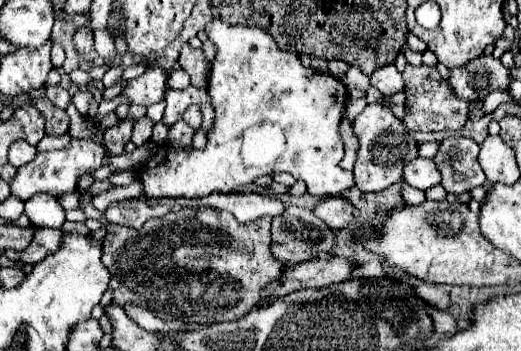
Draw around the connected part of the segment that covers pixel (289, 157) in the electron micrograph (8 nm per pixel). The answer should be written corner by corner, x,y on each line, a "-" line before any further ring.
212,19
210,23
206,23
204,31
216,47
216,59
212,63
212,73
208,81
216,121
208,133
208,145
204,149
158,147
156,153
140,169
144,195
156,199
196,199
206,197
212,191
230,193
262,175
274,175
282,171
290,173
294,179
302,179
308,187
308,193
316,197
340,195
346,189
354,187
352,171
346,171
338,165
344,157
344,143
338,133
338,125
346,109
346,87
330,73
306,69
296,53
282,51
276,41
272,41
272,35
262,29
228,25
220,19

